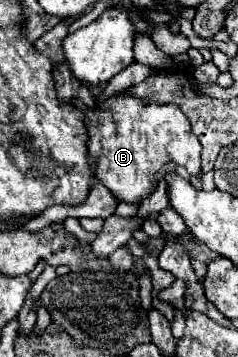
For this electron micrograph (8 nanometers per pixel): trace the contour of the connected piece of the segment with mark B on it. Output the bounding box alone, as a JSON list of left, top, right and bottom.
[85,91,201,203]

